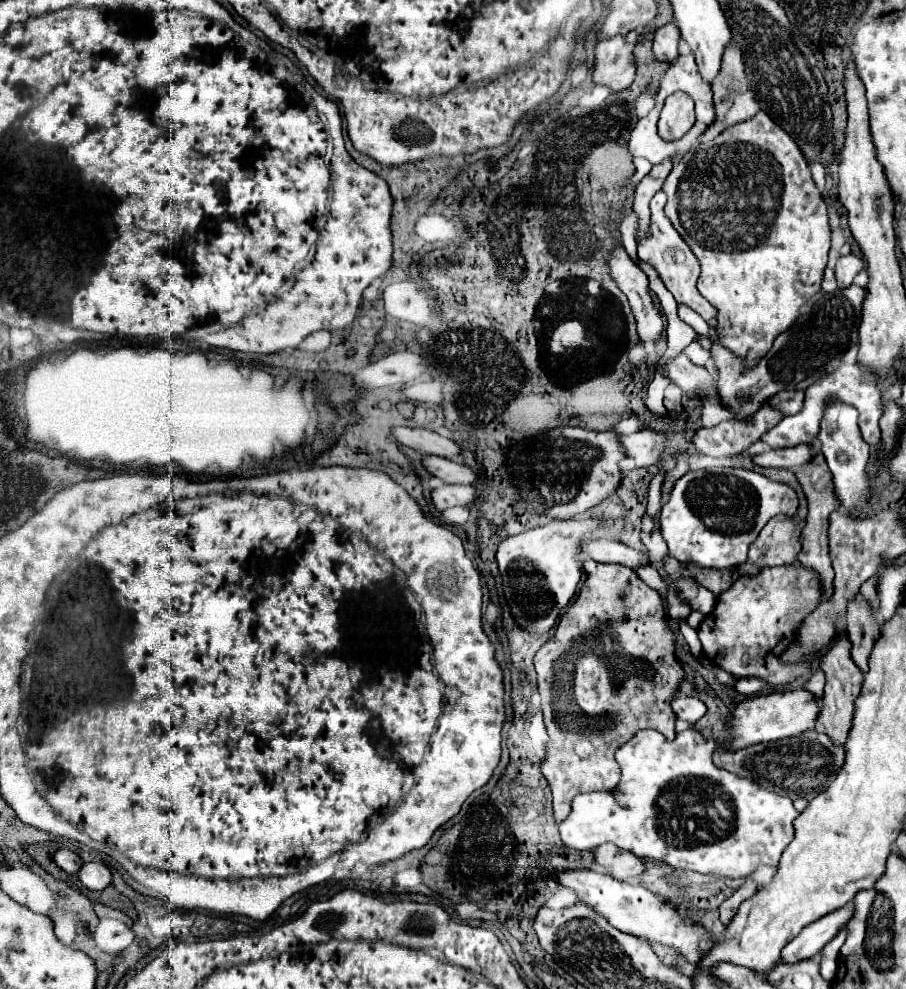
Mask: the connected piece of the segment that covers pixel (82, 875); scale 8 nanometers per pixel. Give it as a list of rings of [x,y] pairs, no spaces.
[[[88,862],[80,868],[78,872],[80,882],[88,888],[88,890],[104,890],[106,886],[110,886],[112,882],[112,872],[108,870],[108,866],[98,864],[98,862]]]

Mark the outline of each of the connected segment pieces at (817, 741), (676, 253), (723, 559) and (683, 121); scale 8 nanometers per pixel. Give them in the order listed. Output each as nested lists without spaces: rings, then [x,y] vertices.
[[[810,730],[800,736],[774,742],[760,742],[736,752],[718,750],[714,754],[714,762],[720,768],[726,768],[728,772],[756,780],[762,788],[772,790],[780,796],[788,796],[792,800],[796,798],[812,800],[836,778],[840,766],[844,764],[844,748],[834,746],[826,734]]]
[[[658,190],[654,194],[654,198],[650,200],[650,212],[652,212],[650,238],[646,238],[646,240],[642,240],[638,244],[638,256],[640,256],[640,260],[648,262],[660,274],[662,282],[672,292],[672,296],[676,298],[676,302],[686,304],[692,310],[696,310],[710,324],[710,328],[714,328],[716,326],[716,308],[696,288],[696,280],[700,276],[700,264],[696,260],[696,256],[692,254],[692,250],[688,248],[688,244],[680,238],[680,234],[674,230],[674,226],[666,218],[664,204],[666,204],[666,194],[664,194],[664,190]]]
[[[706,468],[682,476],[670,500],[662,506],[662,536],[672,556],[682,564],[692,560],[704,568],[730,568],[744,564],[748,546],[756,540],[766,522],[776,514],[794,516],[796,492],[782,482],[744,468]]]
[[[676,92],[666,98],[666,104],[660,114],[658,134],[664,140],[678,140],[682,138],[694,124],[694,102],[684,92]]]

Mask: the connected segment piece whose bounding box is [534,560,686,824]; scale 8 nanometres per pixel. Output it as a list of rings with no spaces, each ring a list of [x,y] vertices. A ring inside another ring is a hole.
[[[584,562],[584,570],[586,570],[586,580],[580,588],[578,598],[574,600],[574,604],[562,614],[554,638],[550,638],[534,656],[534,666],[538,672],[538,690],[542,696],[542,712],[544,712],[544,722],[548,728],[548,746],[546,746],[546,758],[542,762],[542,774],[548,778],[550,788],[552,788],[552,796],[554,796],[554,818],[560,824],[570,812],[572,812],[572,800],[576,794],[582,792],[594,792],[594,790],[614,790],[618,786],[620,780],[620,766],[614,760],[614,752],[628,742],[638,730],[644,728],[654,728],[658,732],[662,732],[668,740],[674,740],[676,730],[674,730],[674,722],[676,722],[676,714],[672,712],[672,698],[674,694],[680,690],[680,684],[686,678],[686,672],[682,668],[682,664],[678,662],[676,654],[674,654],[674,644],[676,644],[676,634],[672,632],[670,624],[668,624],[668,616],[666,616],[666,608],[664,608],[664,600],[660,598],[660,594],[656,590],[652,590],[648,584],[644,584],[638,574],[622,564],[598,564],[598,562]],[[632,662],[644,662],[646,668],[644,670],[632,670]]]

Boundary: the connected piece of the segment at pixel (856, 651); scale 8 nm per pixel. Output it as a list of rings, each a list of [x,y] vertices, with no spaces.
[[[852,600],[848,604],[848,638],[852,642],[852,658],[862,672],[868,668],[868,658],[878,640],[880,626],[878,626],[878,612],[870,608],[864,600]]]

